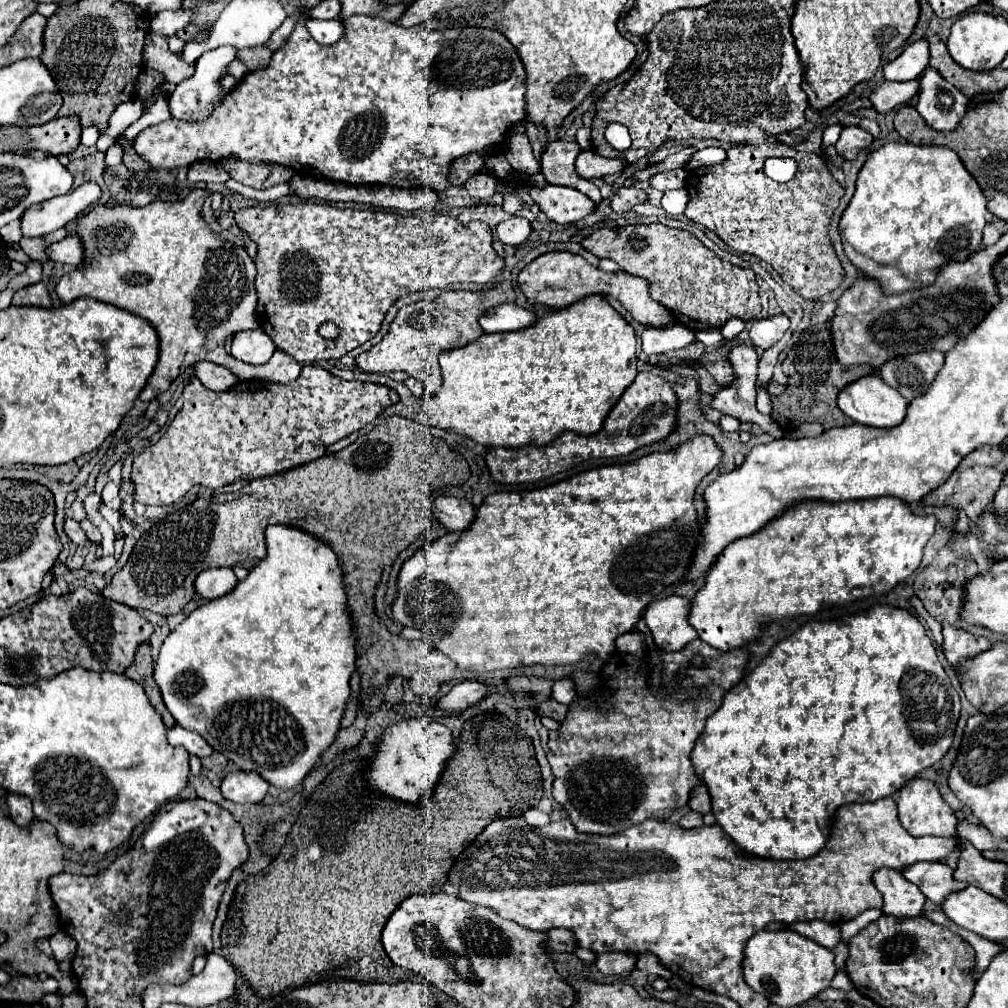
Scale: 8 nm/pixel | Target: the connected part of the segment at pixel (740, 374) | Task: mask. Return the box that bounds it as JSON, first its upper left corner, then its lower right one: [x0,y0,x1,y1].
[709,343,784,439]

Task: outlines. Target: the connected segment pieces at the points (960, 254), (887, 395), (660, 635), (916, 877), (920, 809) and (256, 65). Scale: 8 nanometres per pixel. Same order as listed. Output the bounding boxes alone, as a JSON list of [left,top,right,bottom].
[[838,143,986,295],[838,375,908,427],[644,595,696,651],[902,861,968,905],[898,777,958,837],[238,45,272,71]]

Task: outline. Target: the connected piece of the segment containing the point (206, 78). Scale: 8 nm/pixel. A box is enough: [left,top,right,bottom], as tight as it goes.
[168,47,236,121]

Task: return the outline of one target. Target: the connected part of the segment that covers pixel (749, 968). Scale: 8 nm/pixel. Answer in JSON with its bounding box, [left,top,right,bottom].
[744,931,836,1007]

